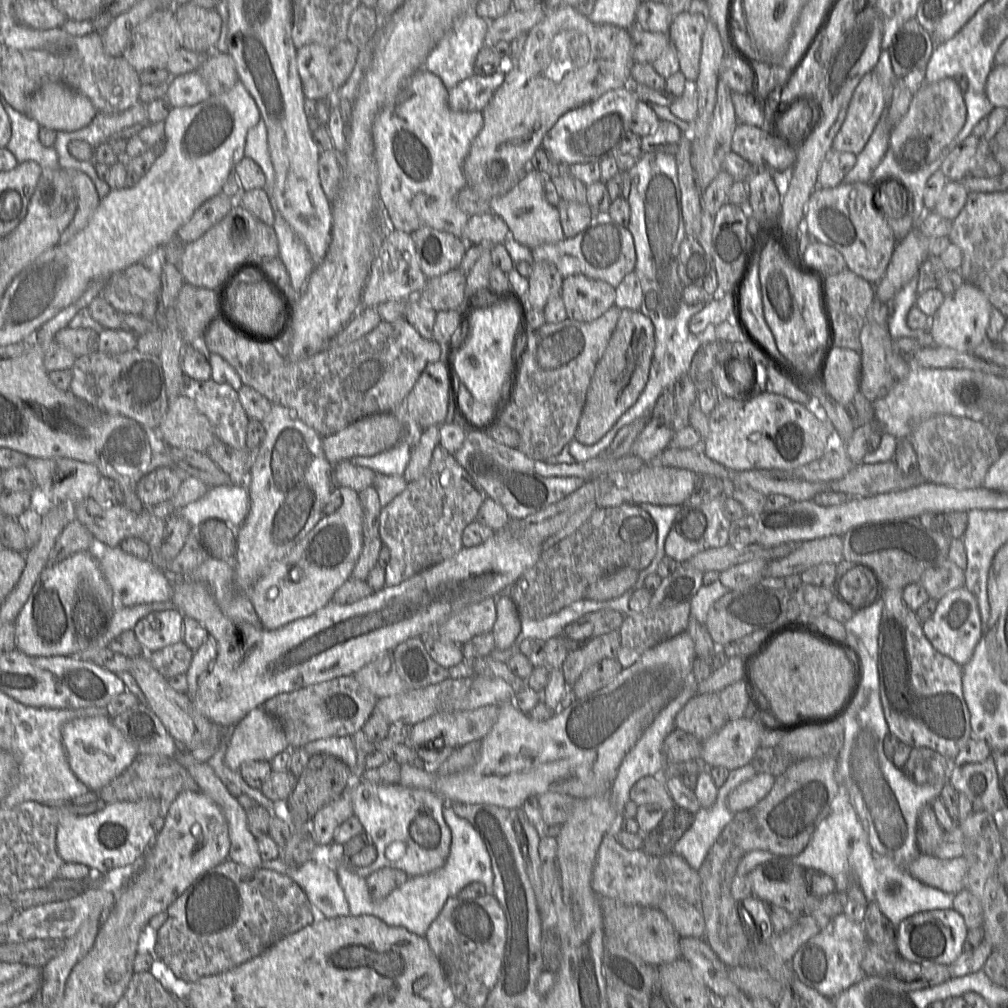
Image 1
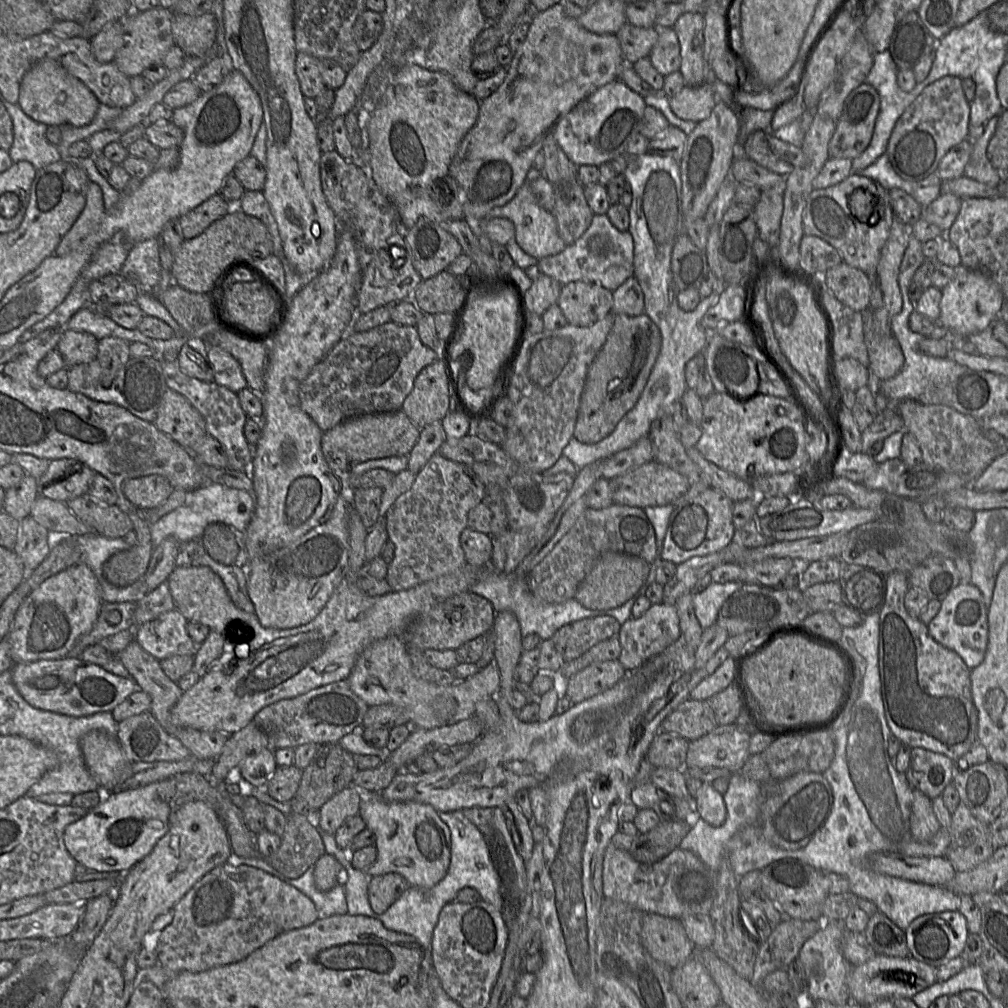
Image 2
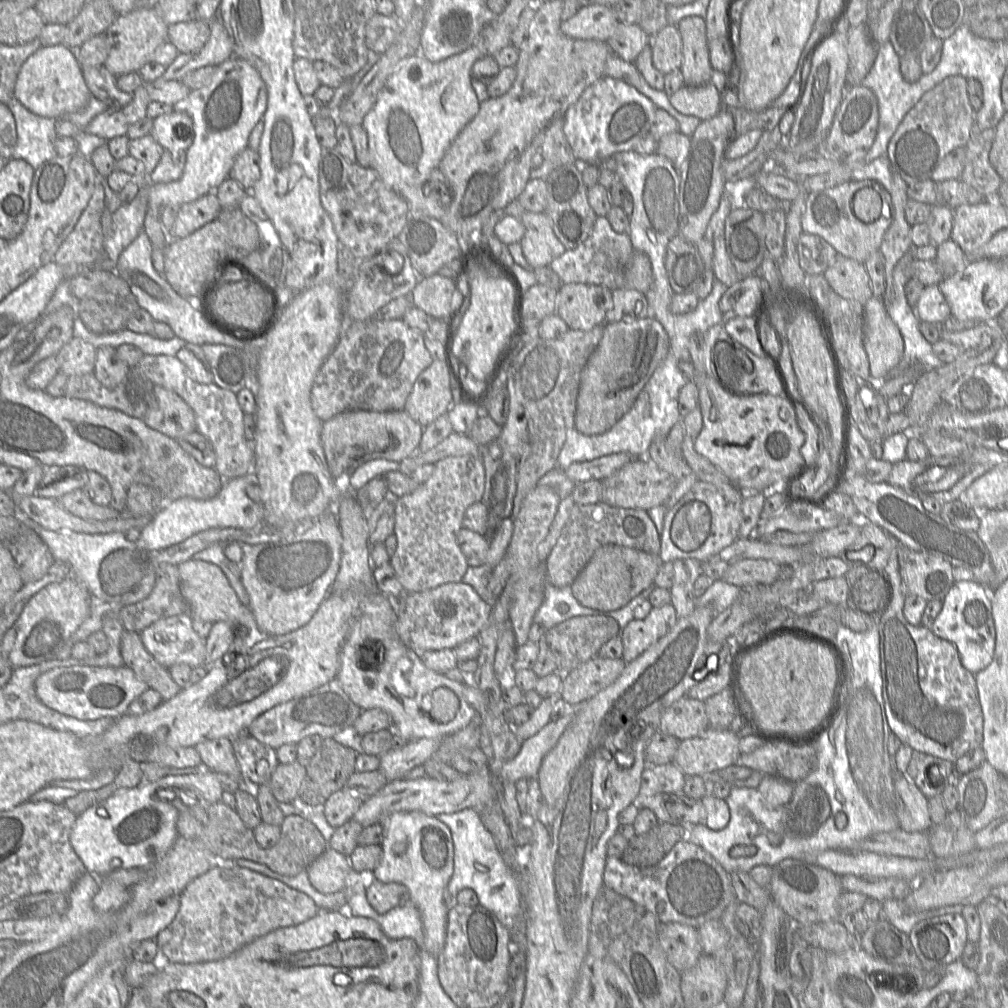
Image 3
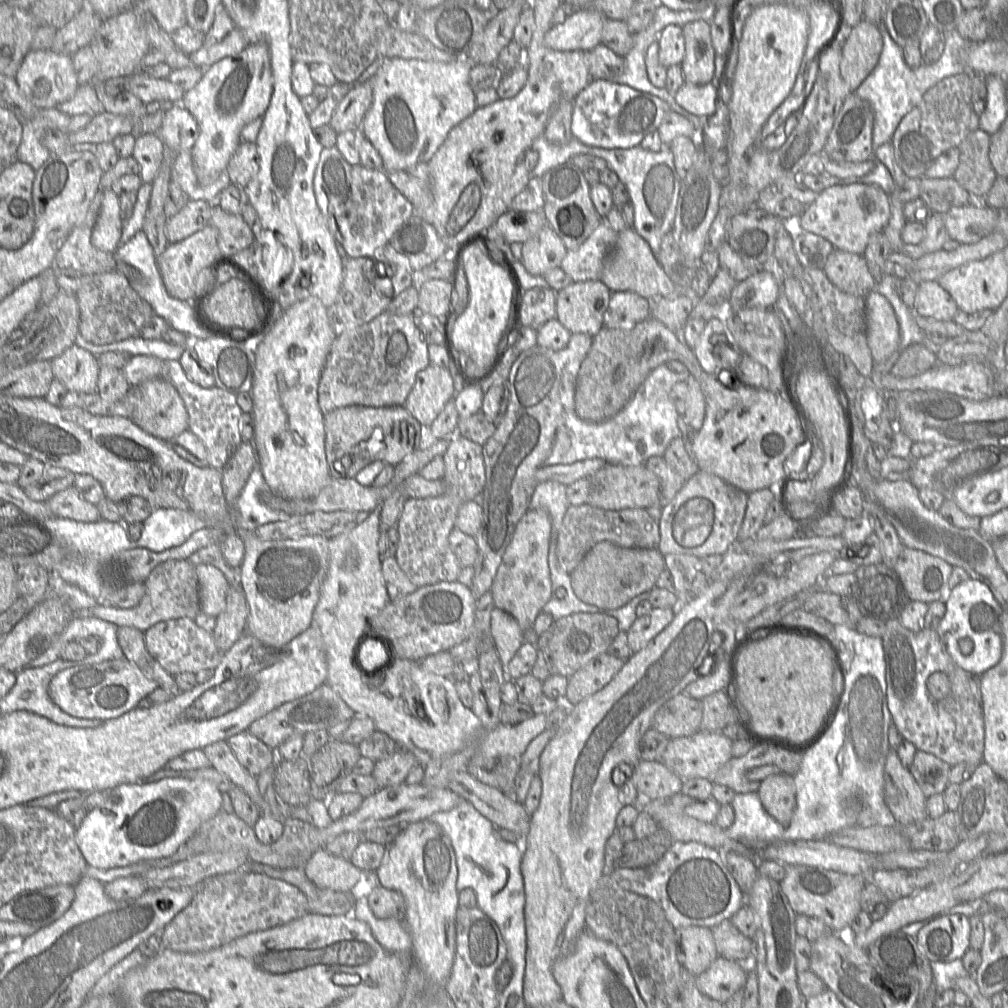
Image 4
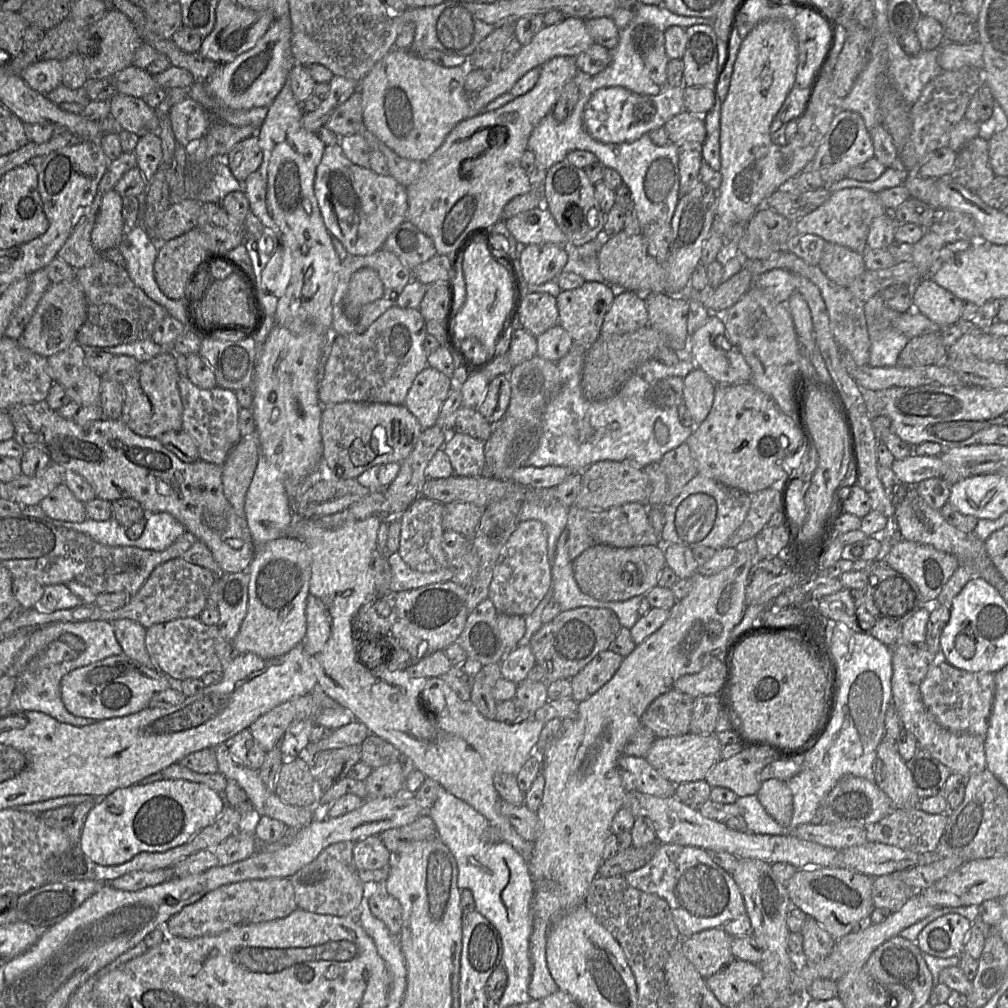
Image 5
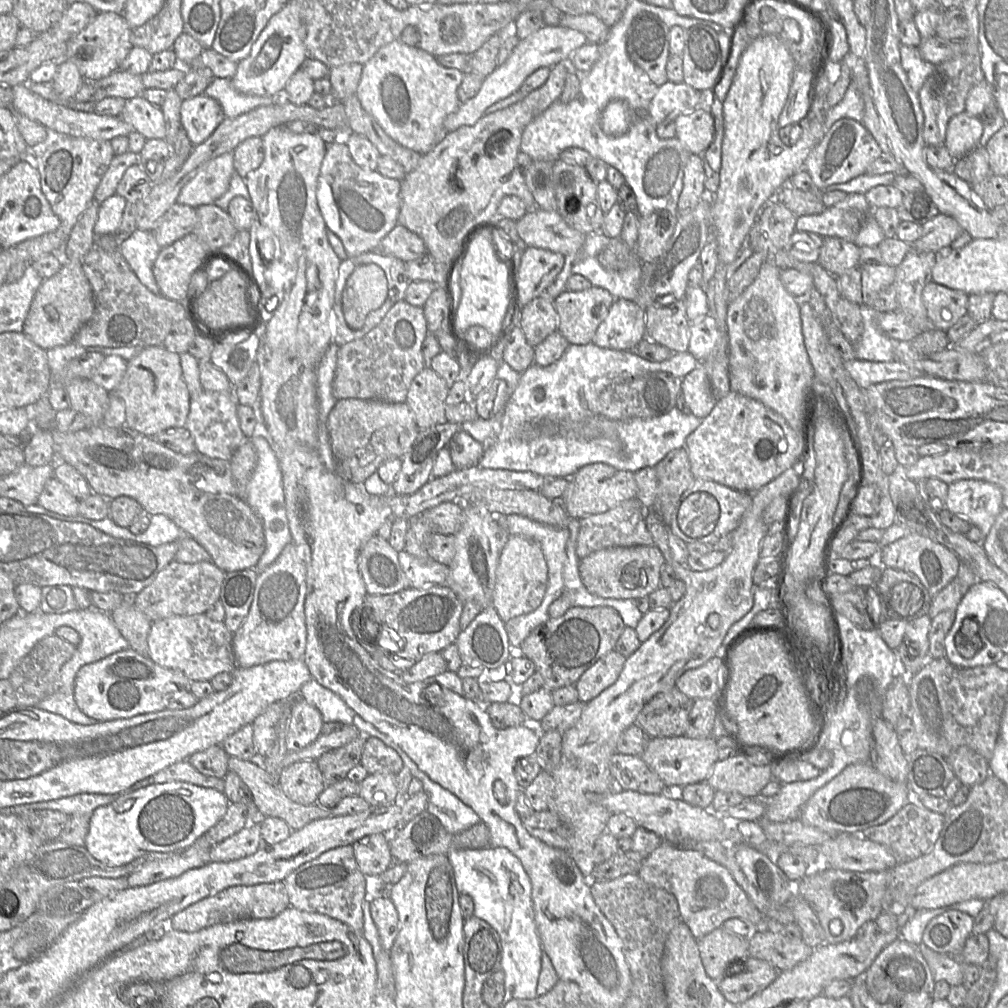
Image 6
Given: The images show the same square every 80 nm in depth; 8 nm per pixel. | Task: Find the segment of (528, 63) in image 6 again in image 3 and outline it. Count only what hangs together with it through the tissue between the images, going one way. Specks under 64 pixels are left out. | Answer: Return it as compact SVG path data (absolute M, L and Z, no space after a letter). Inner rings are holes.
M591 4L582 6L570 19L561 22L561 31L574 39L607 41L619 23L610 6Z

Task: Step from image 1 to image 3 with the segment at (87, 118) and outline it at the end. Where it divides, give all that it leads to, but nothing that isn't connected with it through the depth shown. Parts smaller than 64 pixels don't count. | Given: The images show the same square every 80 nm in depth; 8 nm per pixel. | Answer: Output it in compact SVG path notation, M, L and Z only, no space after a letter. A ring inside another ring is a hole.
M58 44L42 46L26 59L19 70L13 96L31 113L56 120L84 109L91 93L84 81L76 51Z

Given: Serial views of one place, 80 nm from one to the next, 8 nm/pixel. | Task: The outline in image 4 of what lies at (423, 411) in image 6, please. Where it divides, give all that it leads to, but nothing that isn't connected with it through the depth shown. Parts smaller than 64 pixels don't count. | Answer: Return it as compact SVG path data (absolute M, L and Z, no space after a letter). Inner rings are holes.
M429 364L417 373L404 407L423 427L428 428L455 394L449 369Z

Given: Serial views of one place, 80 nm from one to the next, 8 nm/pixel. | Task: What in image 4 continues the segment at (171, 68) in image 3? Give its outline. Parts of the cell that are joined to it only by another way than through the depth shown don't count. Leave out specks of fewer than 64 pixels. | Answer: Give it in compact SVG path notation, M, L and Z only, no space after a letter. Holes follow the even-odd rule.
M221 5L202 47L189 57L193 66L206 69L225 57L239 54L248 45L246 36Z

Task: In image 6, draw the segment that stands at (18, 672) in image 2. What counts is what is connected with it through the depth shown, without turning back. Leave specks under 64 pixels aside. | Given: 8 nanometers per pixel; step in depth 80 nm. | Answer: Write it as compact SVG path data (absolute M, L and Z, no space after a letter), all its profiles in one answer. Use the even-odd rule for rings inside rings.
M127 649L81 667L75 677L74 698L84 714L104 722L162 711L174 693L190 692L191 683L182 672L161 667L147 655Z

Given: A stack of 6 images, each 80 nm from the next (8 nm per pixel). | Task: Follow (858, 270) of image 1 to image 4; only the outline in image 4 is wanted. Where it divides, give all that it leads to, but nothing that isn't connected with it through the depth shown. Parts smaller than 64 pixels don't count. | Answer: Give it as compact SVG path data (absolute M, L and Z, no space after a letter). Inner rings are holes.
M837 184L820 192L816 200L806 206L803 214L793 222L795 230L819 235L828 240L836 249L863 255L869 237L883 231L891 217L890 196L877 184ZM861 197L872 198L875 210L867 212L860 204Z

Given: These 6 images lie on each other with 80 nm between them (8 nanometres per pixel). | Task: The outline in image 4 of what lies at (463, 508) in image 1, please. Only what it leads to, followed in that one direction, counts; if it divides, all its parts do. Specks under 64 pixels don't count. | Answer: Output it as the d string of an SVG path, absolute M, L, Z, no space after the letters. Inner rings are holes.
M461 435L450 438L448 448L443 454L445 472L442 480L446 491L437 497L407 499L396 523L399 533L396 561L418 588L458 580L462 567L449 546L448 536L455 527L460 506L477 500L485 485L483 446Z

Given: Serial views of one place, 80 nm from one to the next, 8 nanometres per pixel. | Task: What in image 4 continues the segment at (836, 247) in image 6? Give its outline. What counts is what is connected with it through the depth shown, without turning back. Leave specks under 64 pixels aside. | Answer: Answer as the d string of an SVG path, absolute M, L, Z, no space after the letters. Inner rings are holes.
M835 248L827 257L823 271L839 290L855 296L865 298L876 286L864 255Z

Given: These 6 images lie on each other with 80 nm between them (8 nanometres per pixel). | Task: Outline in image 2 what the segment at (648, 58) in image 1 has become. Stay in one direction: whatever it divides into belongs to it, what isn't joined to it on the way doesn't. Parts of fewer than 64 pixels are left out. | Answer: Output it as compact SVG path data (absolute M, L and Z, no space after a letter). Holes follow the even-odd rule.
M625 23L615 34L625 62L635 63L643 57L648 57L658 40L658 34L658 28L643 28Z

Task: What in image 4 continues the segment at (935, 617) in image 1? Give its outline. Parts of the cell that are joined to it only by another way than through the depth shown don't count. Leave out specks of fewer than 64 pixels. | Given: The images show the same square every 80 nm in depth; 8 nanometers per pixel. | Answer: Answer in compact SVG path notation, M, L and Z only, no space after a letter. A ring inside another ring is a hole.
M972 578L955 586L944 603L945 615L936 632L948 654L959 667L974 676L981 676L994 667L1002 657L1002 615L1004 612L1002 606L986 584ZM963 638L969 638L974 643L974 649L970 655L964 655L959 648L959 641Z

